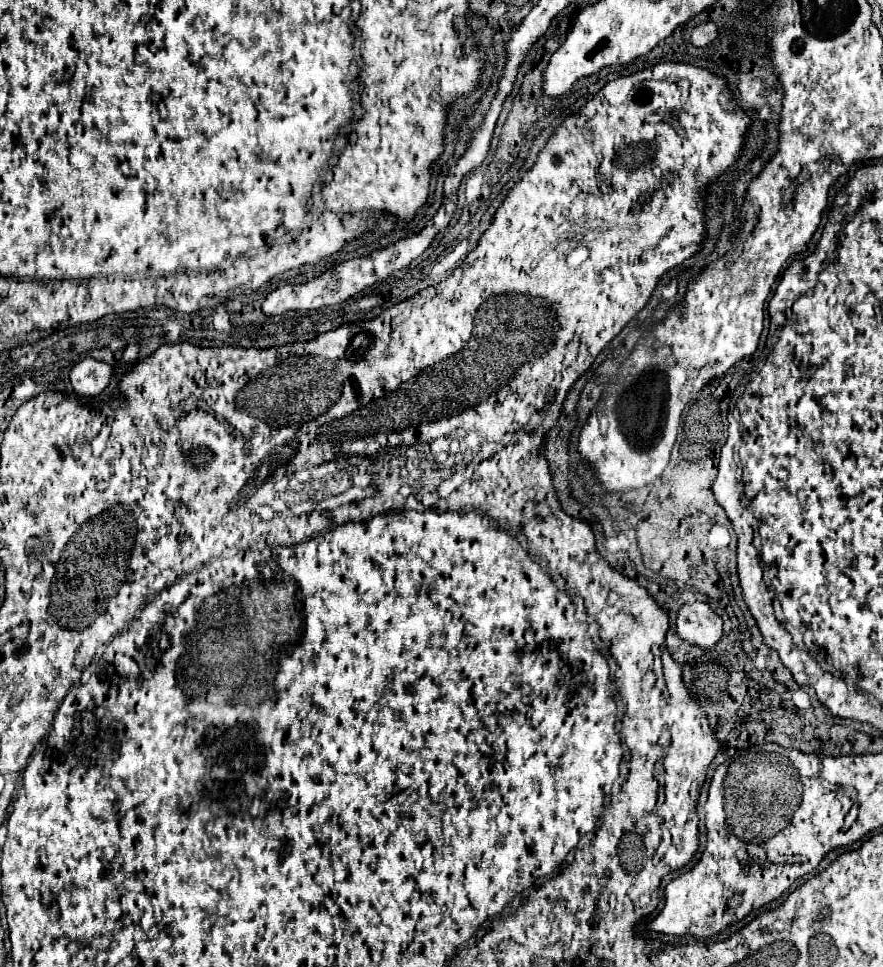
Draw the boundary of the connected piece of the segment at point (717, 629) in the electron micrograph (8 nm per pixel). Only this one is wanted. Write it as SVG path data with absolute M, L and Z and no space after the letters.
M693 601L679 609L677 633L691 645L711 649L723 635L723 619L709 603Z

